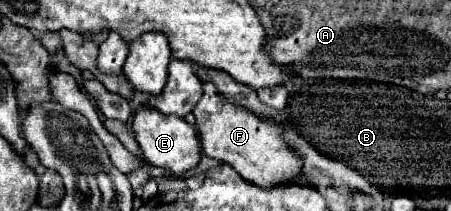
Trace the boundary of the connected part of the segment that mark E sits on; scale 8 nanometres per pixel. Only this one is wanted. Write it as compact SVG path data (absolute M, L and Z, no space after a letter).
M140 106L138 110L134 110L130 124L132 124L134 136L136 136L142 152L144 152L144 158L146 158L146 162L150 166L158 166L158 168L170 170L170 174L174 178L180 178L188 170L198 166L198 162L200 162L198 136L196 136L194 126L190 126L184 118L164 116L164 114L158 114L156 110Z

